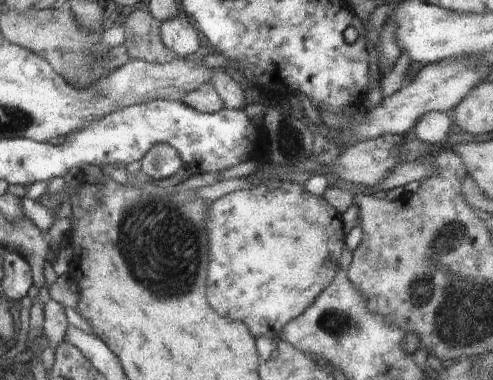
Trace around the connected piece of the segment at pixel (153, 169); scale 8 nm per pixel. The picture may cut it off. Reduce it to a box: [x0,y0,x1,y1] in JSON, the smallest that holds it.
[140,144,185,180]

